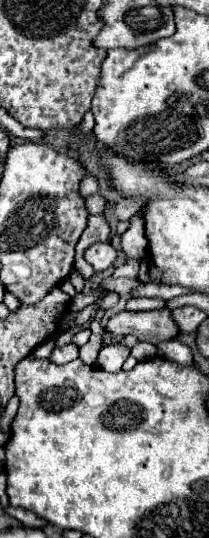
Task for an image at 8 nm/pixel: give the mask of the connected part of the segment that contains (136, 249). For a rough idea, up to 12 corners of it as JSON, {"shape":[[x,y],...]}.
{"shape":[[144,214],[130,218],[122,236],[122,250],[128,258],[144,254]]}

